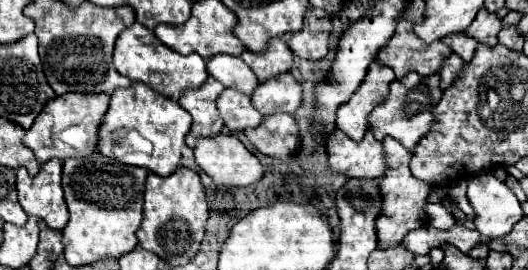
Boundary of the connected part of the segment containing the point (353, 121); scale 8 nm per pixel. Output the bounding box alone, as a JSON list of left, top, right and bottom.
[337,57,395,141]

